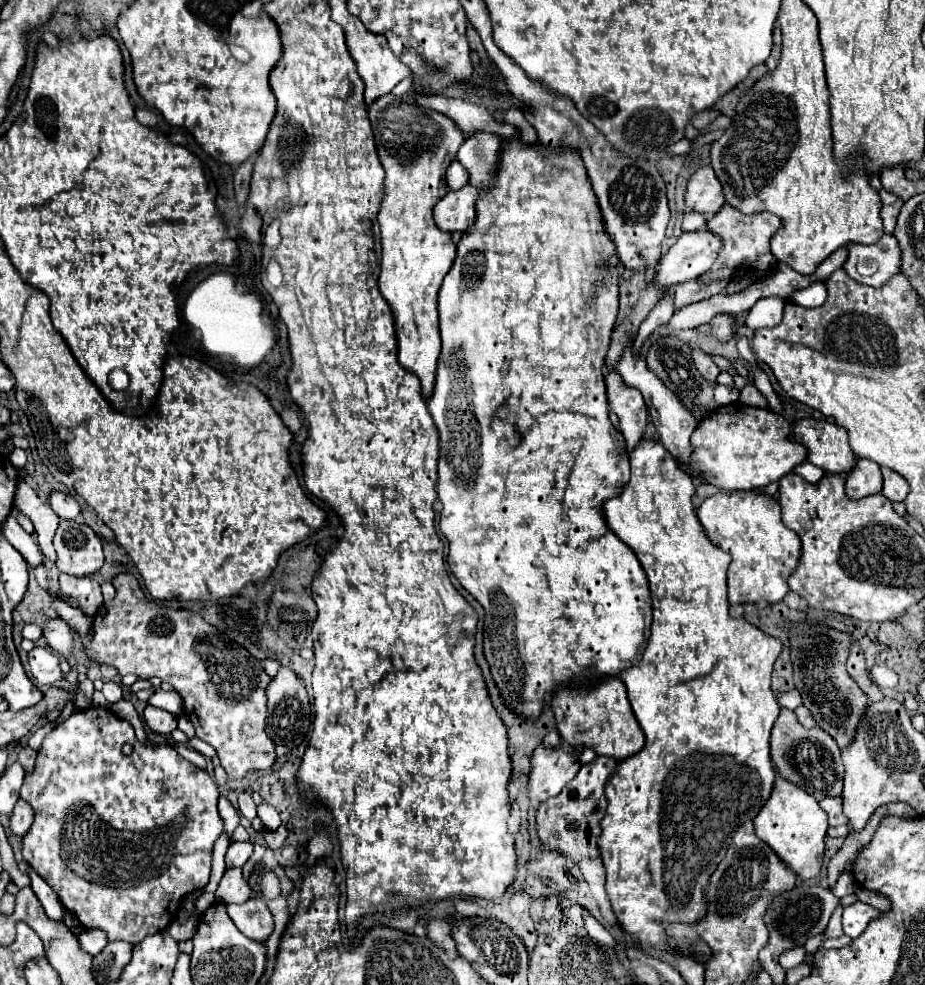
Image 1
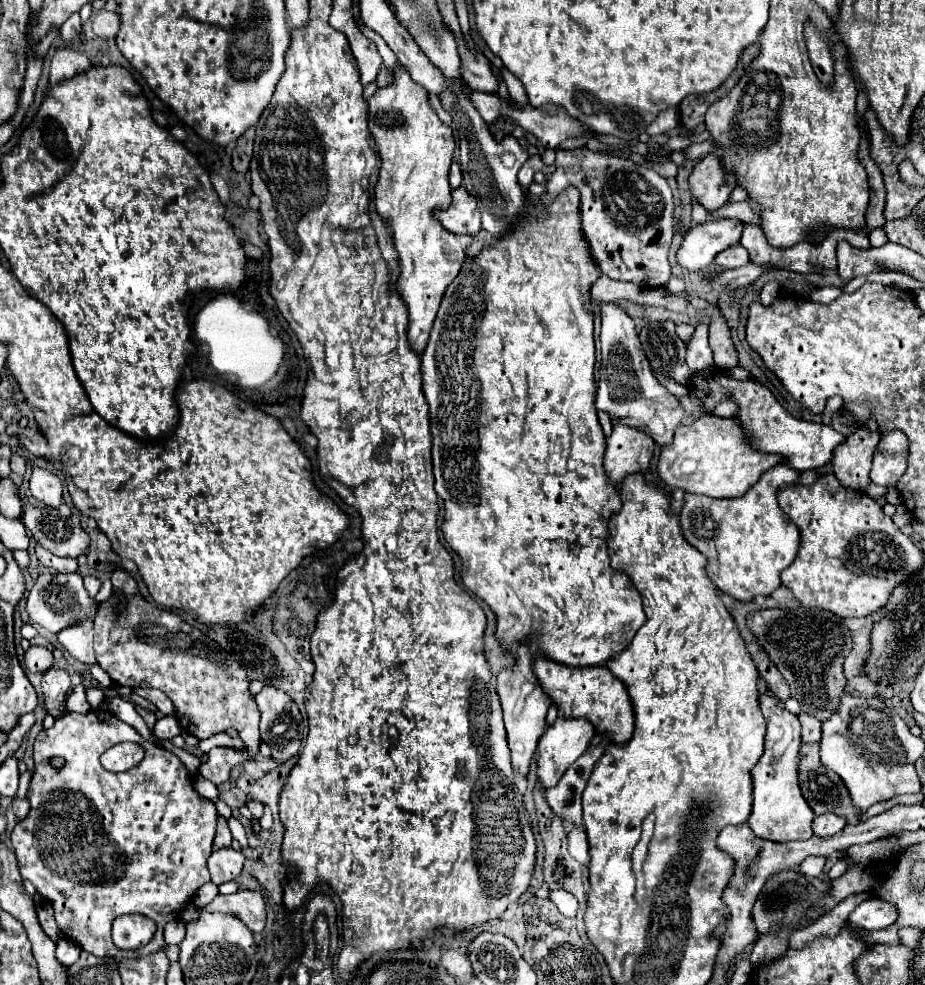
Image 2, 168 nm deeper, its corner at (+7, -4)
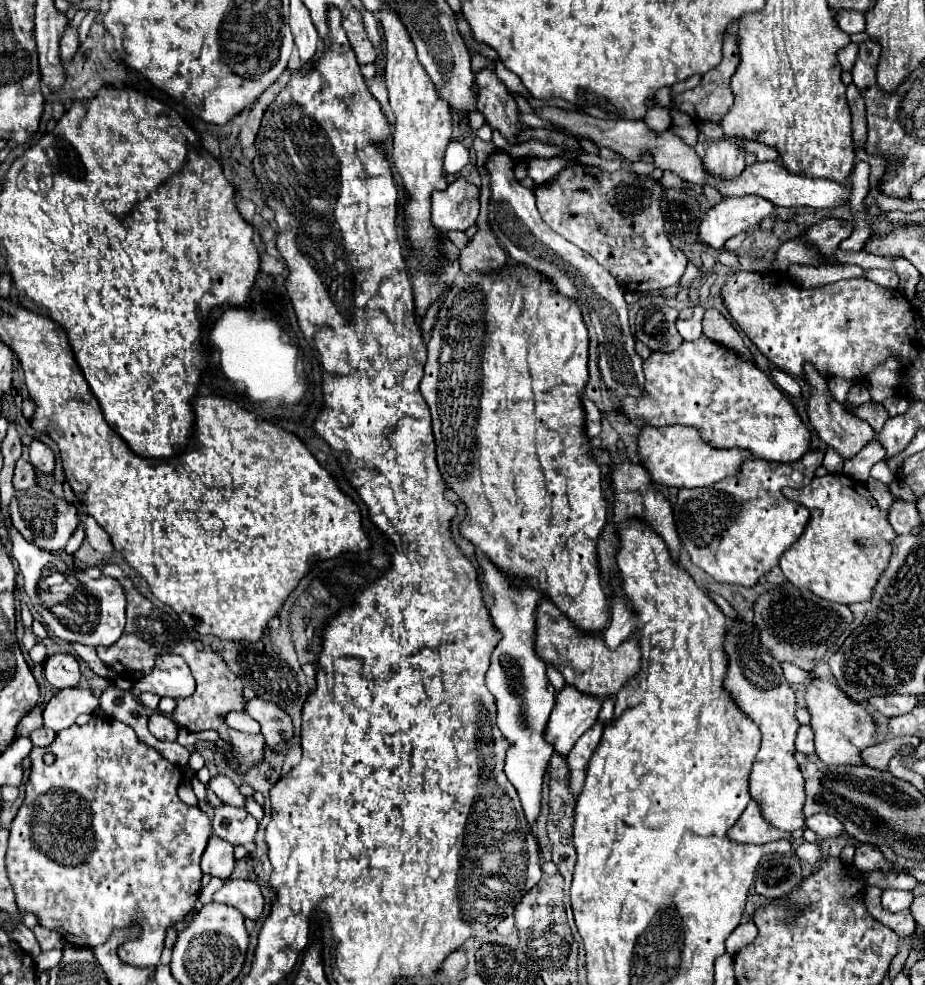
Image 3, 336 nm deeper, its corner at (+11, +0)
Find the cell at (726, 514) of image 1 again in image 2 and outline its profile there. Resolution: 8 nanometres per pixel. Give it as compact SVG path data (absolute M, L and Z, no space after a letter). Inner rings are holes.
M778 464L766 470L760 480L740 498L710 498L686 494L680 510L684 538L706 556L708 578L736 600L770 596L782 582L780 572L788 568L800 546L800 530L778 506L776 494L782 484L798 482L800 472Z

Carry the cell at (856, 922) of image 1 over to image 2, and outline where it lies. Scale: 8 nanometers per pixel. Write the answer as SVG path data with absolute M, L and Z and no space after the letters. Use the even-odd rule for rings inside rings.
M870 898L866 902L862 902L848 918L848 922L852 926L858 926L862 930L882 930L888 928L896 922L898 918L898 910L892 902L886 902L882 898Z

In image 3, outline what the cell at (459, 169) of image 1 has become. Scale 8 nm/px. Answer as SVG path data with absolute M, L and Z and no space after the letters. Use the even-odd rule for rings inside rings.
M450 142L444 154L444 170L448 174L460 172L470 162L470 150L462 142Z

